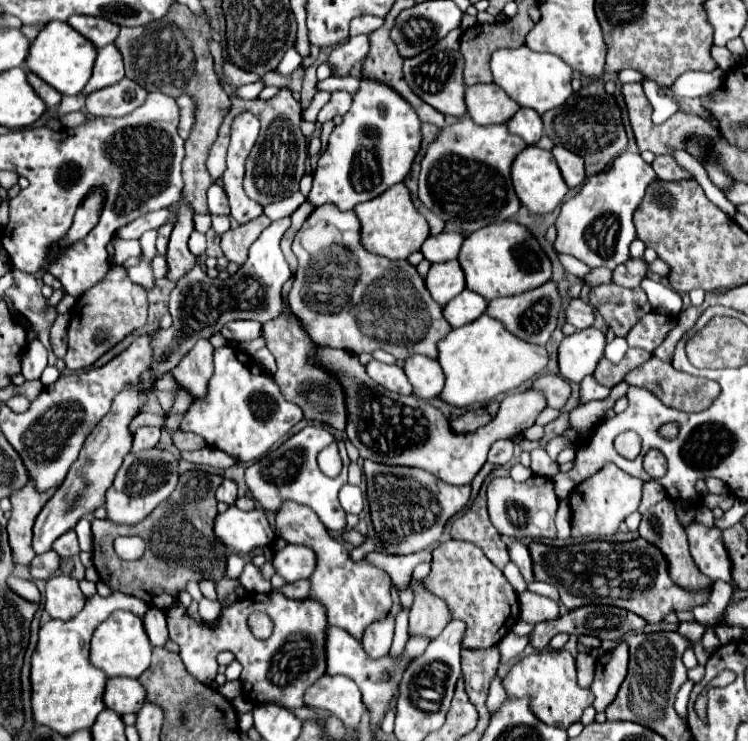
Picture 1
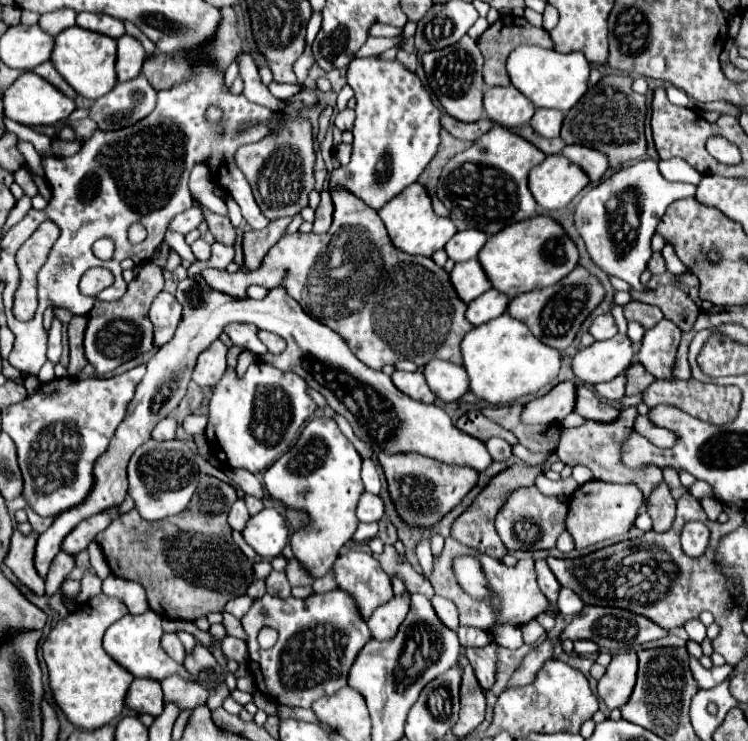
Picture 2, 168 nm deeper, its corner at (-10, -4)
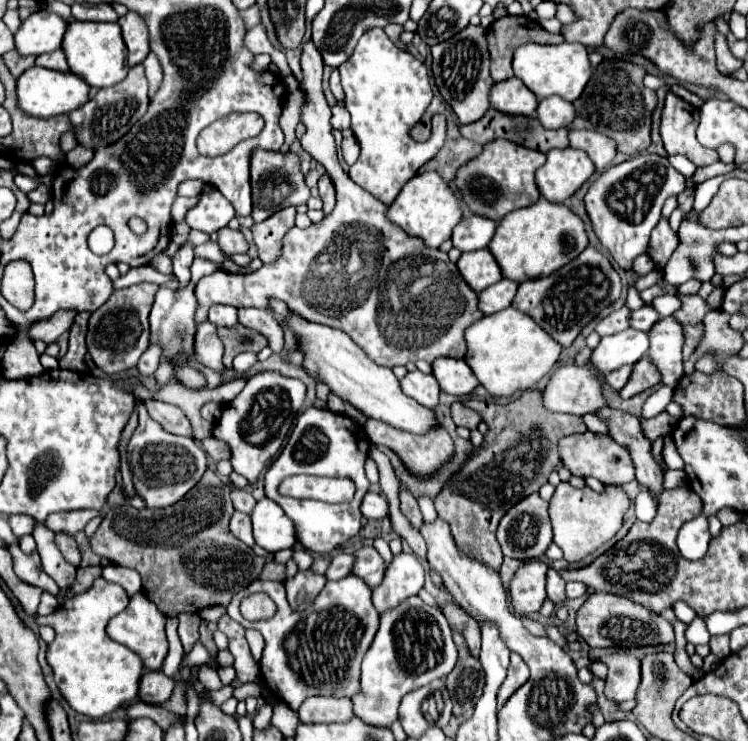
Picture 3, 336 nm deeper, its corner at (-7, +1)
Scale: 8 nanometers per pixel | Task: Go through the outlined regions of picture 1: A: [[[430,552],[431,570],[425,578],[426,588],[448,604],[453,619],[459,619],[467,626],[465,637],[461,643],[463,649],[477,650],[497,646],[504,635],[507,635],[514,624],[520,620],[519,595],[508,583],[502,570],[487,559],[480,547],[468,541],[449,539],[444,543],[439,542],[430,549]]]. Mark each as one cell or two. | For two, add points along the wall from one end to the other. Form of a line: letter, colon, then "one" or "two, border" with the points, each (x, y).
A: one

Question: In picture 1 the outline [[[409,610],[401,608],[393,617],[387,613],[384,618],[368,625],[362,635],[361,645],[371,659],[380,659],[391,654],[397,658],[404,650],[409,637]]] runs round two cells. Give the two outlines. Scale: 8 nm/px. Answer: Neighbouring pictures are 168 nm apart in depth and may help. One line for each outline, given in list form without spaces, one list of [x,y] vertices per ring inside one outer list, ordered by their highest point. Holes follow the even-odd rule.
[[[401,608],[398,615],[395,616],[395,635],[389,654],[391,657],[397,658],[401,651],[404,650],[405,643],[409,637],[409,610]]]
[[[387,613],[384,618],[368,625],[362,635],[361,645],[371,659],[388,655],[395,635],[395,617]]]

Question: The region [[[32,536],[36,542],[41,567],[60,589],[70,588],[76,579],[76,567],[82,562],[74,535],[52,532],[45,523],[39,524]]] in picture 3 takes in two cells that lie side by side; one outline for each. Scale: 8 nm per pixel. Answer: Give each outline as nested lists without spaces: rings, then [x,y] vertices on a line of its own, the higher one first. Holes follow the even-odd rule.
[[[45,523],[39,524],[32,536],[36,542],[36,552],[39,553],[41,567],[53,579],[60,589],[70,588],[76,579],[76,566],[67,562],[55,542],[55,533]]]
[[[62,531],[55,533],[54,539],[67,562],[72,566],[80,567],[82,557],[74,535]]]

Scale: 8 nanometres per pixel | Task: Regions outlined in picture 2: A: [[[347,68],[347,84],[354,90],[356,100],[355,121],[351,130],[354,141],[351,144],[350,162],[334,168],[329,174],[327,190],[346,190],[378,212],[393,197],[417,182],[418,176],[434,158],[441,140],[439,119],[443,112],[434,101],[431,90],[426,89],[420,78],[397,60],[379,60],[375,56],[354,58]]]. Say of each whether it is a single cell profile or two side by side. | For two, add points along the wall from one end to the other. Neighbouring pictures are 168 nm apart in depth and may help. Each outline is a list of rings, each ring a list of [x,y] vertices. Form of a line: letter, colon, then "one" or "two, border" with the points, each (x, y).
A: one

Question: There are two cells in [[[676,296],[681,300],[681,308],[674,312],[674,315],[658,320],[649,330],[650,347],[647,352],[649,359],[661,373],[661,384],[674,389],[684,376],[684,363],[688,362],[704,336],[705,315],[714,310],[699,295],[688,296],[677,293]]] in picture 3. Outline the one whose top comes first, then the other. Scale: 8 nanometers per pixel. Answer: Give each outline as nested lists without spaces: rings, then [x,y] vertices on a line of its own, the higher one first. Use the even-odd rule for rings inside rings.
[[[677,293],[676,296],[681,300],[681,308],[674,312],[675,319],[684,328],[685,342],[682,351],[682,361],[687,363],[693,352],[700,344],[704,336],[704,318],[714,308],[709,306],[703,297],[699,295],[683,295]]]
[[[674,315],[666,316],[653,325],[648,336],[650,347],[647,355],[661,373],[661,384],[675,389],[684,376],[684,328]]]

